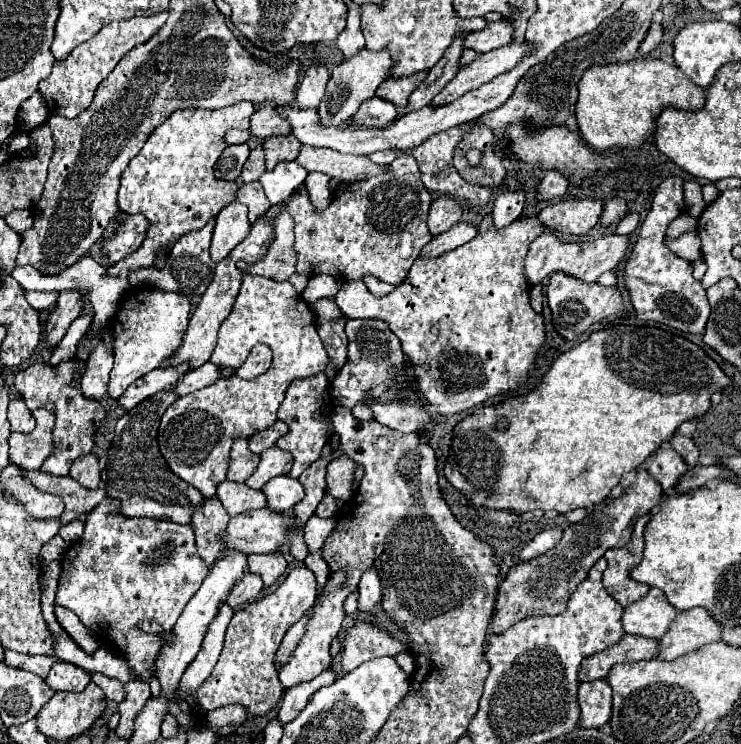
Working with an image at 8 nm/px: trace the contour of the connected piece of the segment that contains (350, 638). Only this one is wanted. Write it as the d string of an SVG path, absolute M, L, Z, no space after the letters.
M356 623L346 635L346 649L342 651L342 671L352 671L364 661L382 655L398 655L406 651L406 643L392 639L386 631L370 623Z

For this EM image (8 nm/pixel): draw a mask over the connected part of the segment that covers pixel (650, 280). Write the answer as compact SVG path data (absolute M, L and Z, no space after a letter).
M666 177L656 189L652 209L640 227L638 241L634 243L630 255L626 257L624 283L634 313L640 321L656 321L670 329L696 335L696 333L704 333L704 325L710 315L706 289L702 287L700 281L692 277L692 263L680 259L662 243L668 223L682 213L684 213L682 179Z

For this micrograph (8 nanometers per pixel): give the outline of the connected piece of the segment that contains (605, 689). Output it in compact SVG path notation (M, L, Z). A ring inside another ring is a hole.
M598 679L592 683L582 683L578 689L578 705L578 727L602 727L610 719L612 711L612 689L608 687L608 681Z

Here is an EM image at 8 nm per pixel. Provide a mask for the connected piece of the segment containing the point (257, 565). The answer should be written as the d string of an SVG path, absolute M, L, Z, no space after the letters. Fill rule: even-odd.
M252 553L248 555L248 567L252 573L262 575L264 587L270 587L286 573L286 559L282 553Z

